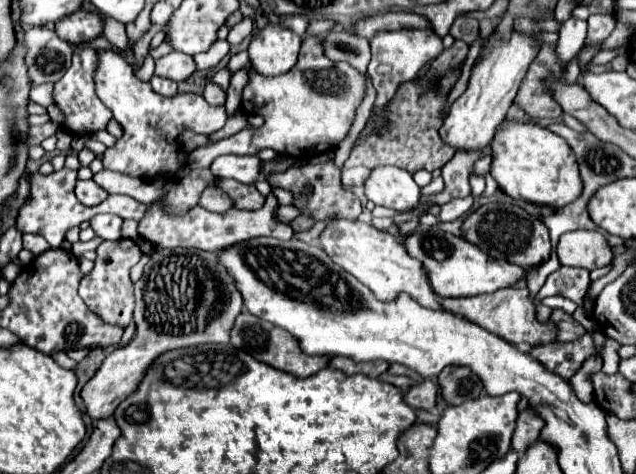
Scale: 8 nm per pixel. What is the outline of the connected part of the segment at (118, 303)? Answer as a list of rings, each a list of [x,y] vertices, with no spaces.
[[[122,238],[118,242],[102,242],[96,248],[96,260],[94,268],[88,276],[80,282],[80,298],[86,302],[86,306],[102,318],[106,324],[126,328],[132,320],[134,310],[134,294],[132,294],[132,280],[130,280],[130,268],[140,260],[142,252],[134,240]]]

